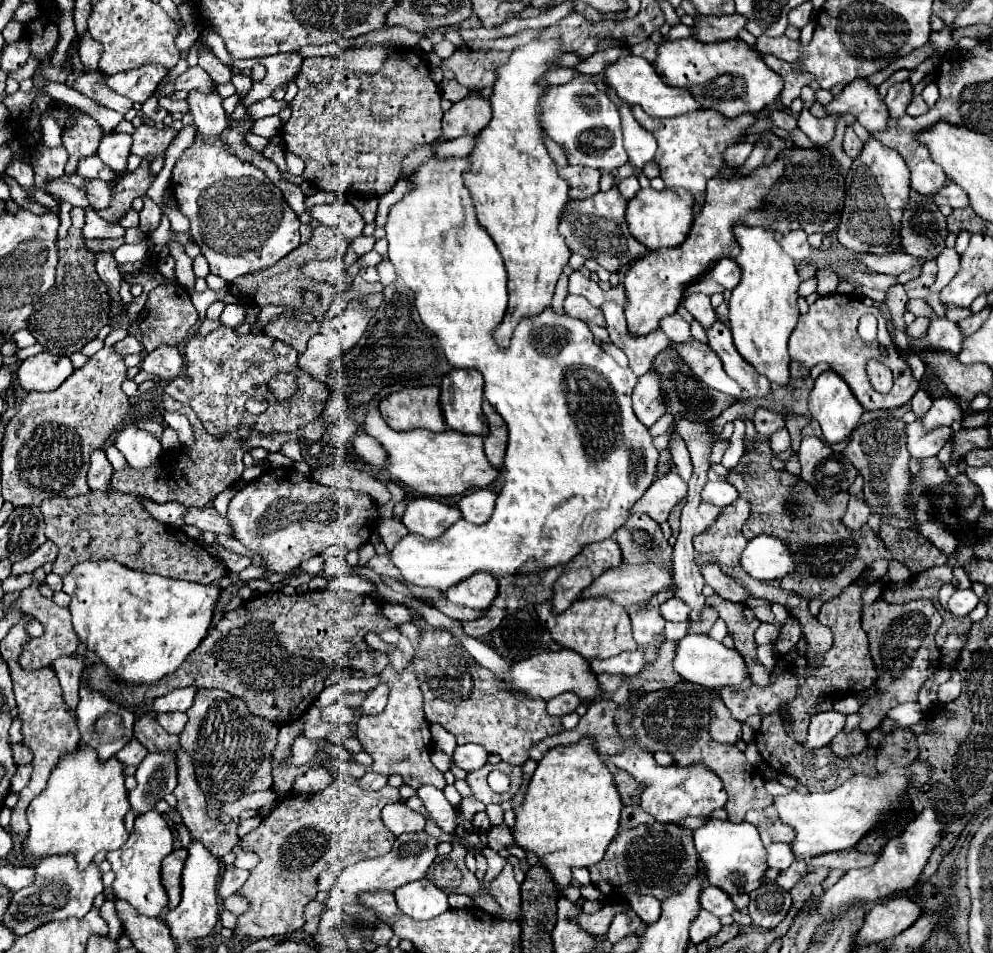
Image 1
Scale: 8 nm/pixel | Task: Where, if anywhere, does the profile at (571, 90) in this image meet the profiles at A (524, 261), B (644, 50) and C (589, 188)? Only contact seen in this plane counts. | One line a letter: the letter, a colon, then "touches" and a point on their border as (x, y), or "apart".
A: touches (537, 111)
B: apart
C: touches (585, 166)

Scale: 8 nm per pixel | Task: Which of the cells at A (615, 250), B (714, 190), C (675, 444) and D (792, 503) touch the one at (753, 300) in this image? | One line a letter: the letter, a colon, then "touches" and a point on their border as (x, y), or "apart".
A: apart
B: touches (750, 226)
C: apart
D: apart

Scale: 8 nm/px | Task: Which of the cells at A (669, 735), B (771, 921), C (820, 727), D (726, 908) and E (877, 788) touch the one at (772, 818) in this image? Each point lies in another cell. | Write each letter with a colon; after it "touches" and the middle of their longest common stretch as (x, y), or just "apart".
A: touches (756, 809)
B: apart
C: apart
D: apart
E: touches (785, 822)

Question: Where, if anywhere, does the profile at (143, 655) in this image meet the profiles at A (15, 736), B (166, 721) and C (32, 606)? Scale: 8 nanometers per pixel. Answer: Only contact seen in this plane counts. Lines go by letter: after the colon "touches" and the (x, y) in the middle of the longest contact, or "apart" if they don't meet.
A: apart
B: apart
C: touches (73, 625)

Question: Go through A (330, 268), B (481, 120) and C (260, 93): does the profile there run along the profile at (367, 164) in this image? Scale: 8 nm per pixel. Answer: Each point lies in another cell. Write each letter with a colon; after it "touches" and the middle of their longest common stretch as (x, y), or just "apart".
A: apart
B: touches (441, 125)
C: touches (300, 68)

